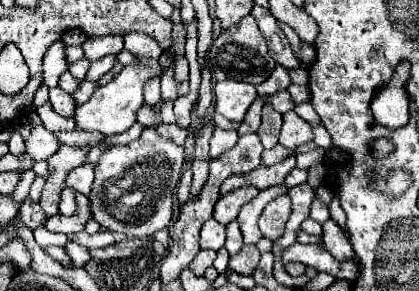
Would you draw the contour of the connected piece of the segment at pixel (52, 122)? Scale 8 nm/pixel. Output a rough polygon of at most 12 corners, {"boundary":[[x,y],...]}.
{"boundary":[[50,103],[42,105],[40,115],[48,131],[74,131],[76,119],[62,117]]}

